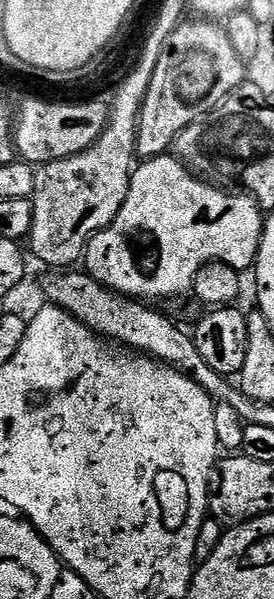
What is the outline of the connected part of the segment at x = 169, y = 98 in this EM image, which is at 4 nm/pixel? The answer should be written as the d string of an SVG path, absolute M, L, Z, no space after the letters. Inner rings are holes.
M214 20L182 21L166 38L164 48L160 52L160 60L156 60L156 68L152 72L152 84L148 84L146 98L142 101L142 111L138 117L138 144L136 154L139 159L163 157L173 147L174 142L193 122L198 122L210 111L215 110L221 102L247 81L247 63L233 48L227 31Z

